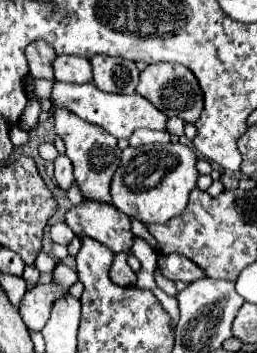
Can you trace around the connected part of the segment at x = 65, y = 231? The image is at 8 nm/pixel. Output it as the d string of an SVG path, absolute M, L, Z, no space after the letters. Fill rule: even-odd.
M60 222L60 224L54 224L52 230L50 230L50 236L56 244L62 244L62 246L68 246L74 238L74 232L66 226L66 222Z

